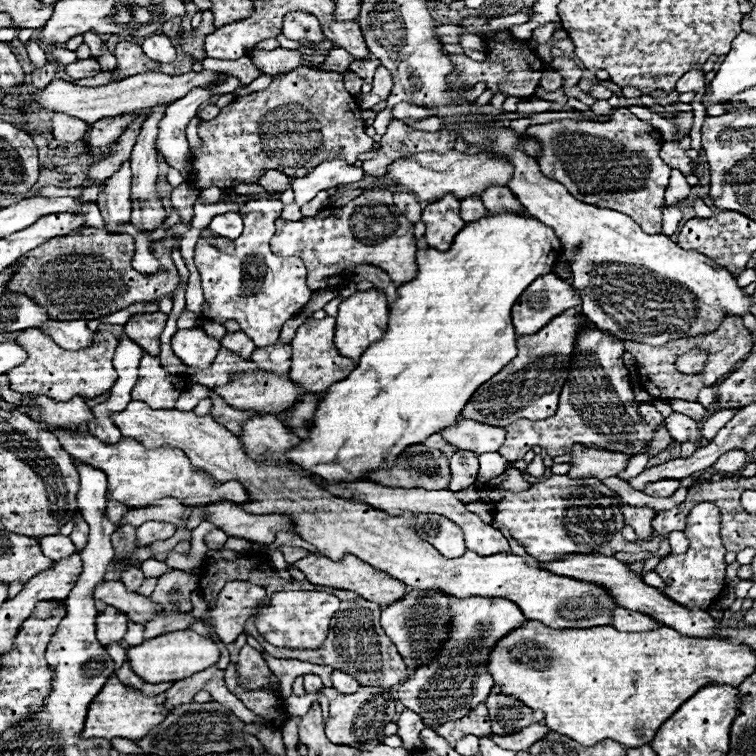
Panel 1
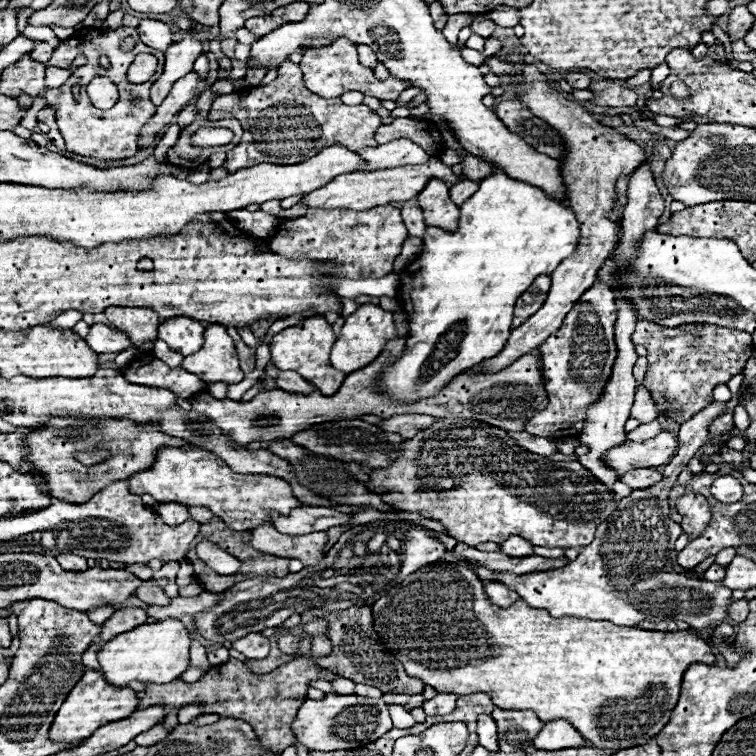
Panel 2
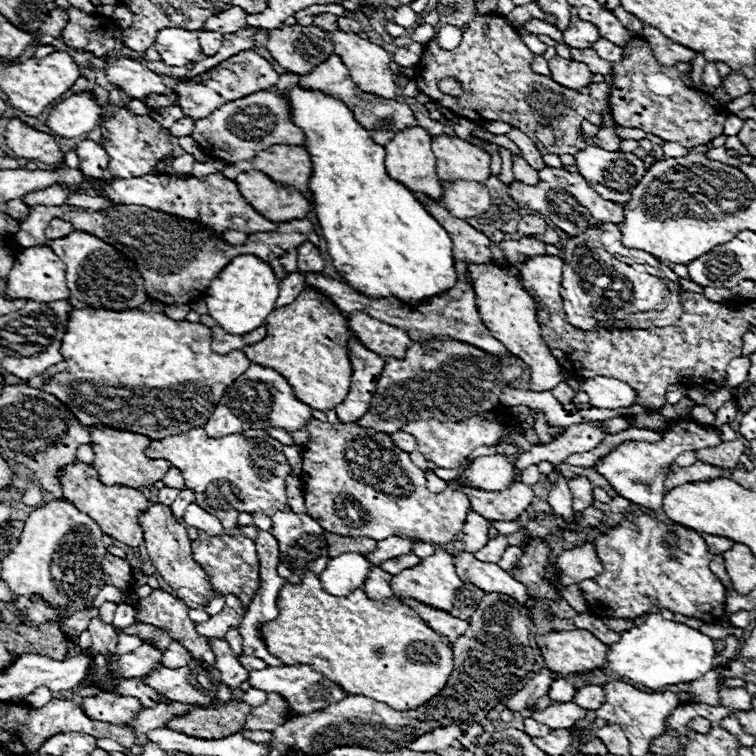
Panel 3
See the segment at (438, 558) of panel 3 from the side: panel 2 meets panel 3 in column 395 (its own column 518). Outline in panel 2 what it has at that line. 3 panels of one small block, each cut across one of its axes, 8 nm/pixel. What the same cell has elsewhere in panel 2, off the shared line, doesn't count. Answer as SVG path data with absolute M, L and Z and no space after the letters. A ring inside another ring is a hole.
M662 478L656 486L650 486L648 490L632 490L632 494L630 494L628 498L622 498L622 500L618 502L616 514L612 514L612 518L606 518L606 520L598 526L594 542L588 544L588 546L578 554L578 558L576 558L574 562L568 562L568 564L562 566L562 568L546 570L546 572L532 572L532 574L522 574L522 576L512 574L512 572L492 572L492 570L486 570L486 568L482 568L482 566L472 566L472 568L474 568L474 572L478 574L478 578L480 578L482 582L492 582L492 580L504 582L508 588L516 590L516 592L520 594L520 598L526 600L532 608L546 608L546 610L550 612L550 616L554 616L554 618L572 616L572 618L586 618L586 620L610 620L610 622L614 622L614 624L618 624L618 626L636 626L640 620L650 620L650 618L676 618L676 620L688 622L690 628L694 628L694 630L698 630L698 632L704 632L704 630L708 630L708 628L714 628L718 622L722 622L722 620L728 616L728 606L730 606L730 602L732 602L732 590L728 590L722 582L698 580L698 578L690 578L690 576L686 576L686 574L682 574L682 572L676 572L676 566L674 566L674 564L676 564L676 554L678 554L678 552L674 550L674 542L676 542L676 538L680 536L682 528L680 528L680 524L676 524L676 522L670 518L672 508L670 508L670 504L668 504L668 492L670 492L670 488L672 488L674 484L676 484L676 482L668 482L668 486L664 486L664 478Z

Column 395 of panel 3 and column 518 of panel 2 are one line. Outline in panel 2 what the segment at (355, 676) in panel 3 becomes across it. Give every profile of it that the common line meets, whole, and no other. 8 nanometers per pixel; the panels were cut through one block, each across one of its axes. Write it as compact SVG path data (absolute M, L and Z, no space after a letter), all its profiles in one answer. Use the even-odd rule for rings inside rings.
M434 562L430 566L424 566L410 574L404 582L400 584L398 592L392 596L382 596L372 604L372 614L374 614L374 628L382 640L388 642L388 650L394 652L394 656L404 664L404 670L408 676L422 680L424 684L436 688L438 692L454 692L454 694L474 694L474 692L486 692L490 694L494 706L504 708L504 710L534 710L542 722L552 722L552 720L568 720L586 740L590 740L594 746L602 746L606 750L624 750L624 748L634 748L642 746L650 738L654 738L662 726L670 720L670 712L678 702L680 694L680 684L682 684L682 674L690 664L704 662L704 664L714 664L716 656L712 654L708 642L704 638L698 638L686 632L648 632L642 628L624 628L616 626L608 620L580 620L580 618L552 618L548 610L544 608L530 608L524 600L514 602L510 608L500 608L492 602L488 602L484 594L484 582L476 578L470 566L462 562Z

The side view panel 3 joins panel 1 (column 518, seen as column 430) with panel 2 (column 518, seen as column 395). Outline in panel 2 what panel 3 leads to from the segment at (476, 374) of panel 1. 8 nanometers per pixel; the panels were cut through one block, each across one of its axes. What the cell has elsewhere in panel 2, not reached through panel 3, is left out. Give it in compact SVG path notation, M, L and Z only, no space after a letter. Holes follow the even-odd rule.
M494 166L494 172L484 178L480 182L480 188L476 190L476 194L472 198L468 198L462 208L460 208L460 226L456 232L446 232L442 228L436 228L436 226L428 226L426 228L426 236L424 236L424 250L422 254L408 264L408 268L400 274L400 292L398 292L398 300L402 302L404 310L408 312L410 316L410 336L408 336L408 342L406 342L406 348L404 348L404 354L400 356L400 360L392 366L386 366L384 372L380 374L378 378L378 384L380 384L380 390L384 390L384 394L388 394L390 398L394 400L404 400L404 402L416 402L420 398L426 398L426 396L432 396L432 394L438 394L454 376L458 376L462 370L468 370L472 366L476 366L478 362L482 362L484 358L492 358L500 352L500 348L504 346L504 342L508 342L508 334L512 330L512 312L514 312L514 304L518 300L518 296L528 290L528 286L534 282L536 276L540 274L552 274L552 270L556 270L556 266L568 258L576 246L578 246L578 238L580 238L580 228L578 228L578 222L576 222L576 214L570 206L566 206L564 202L548 196L546 192L542 192L540 188L536 186L530 186L526 182L520 182L520 180L514 180L514 178L508 178L508 174L504 174L504 170L500 170L498 166Z

